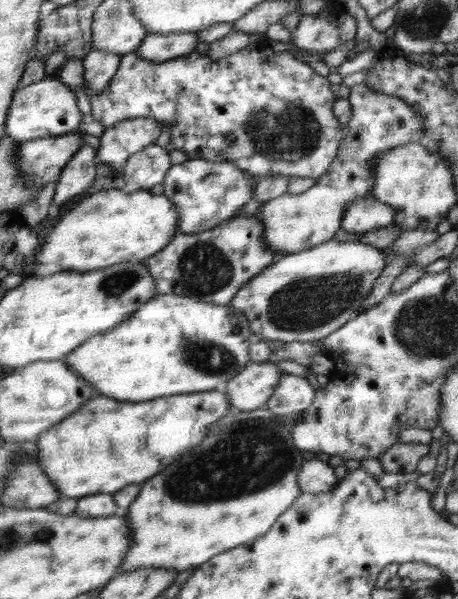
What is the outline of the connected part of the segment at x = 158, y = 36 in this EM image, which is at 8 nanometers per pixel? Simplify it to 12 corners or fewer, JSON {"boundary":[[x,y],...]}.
{"boundary":[[195,32],[148,33],[135,53],[165,62],[195,51]]}

